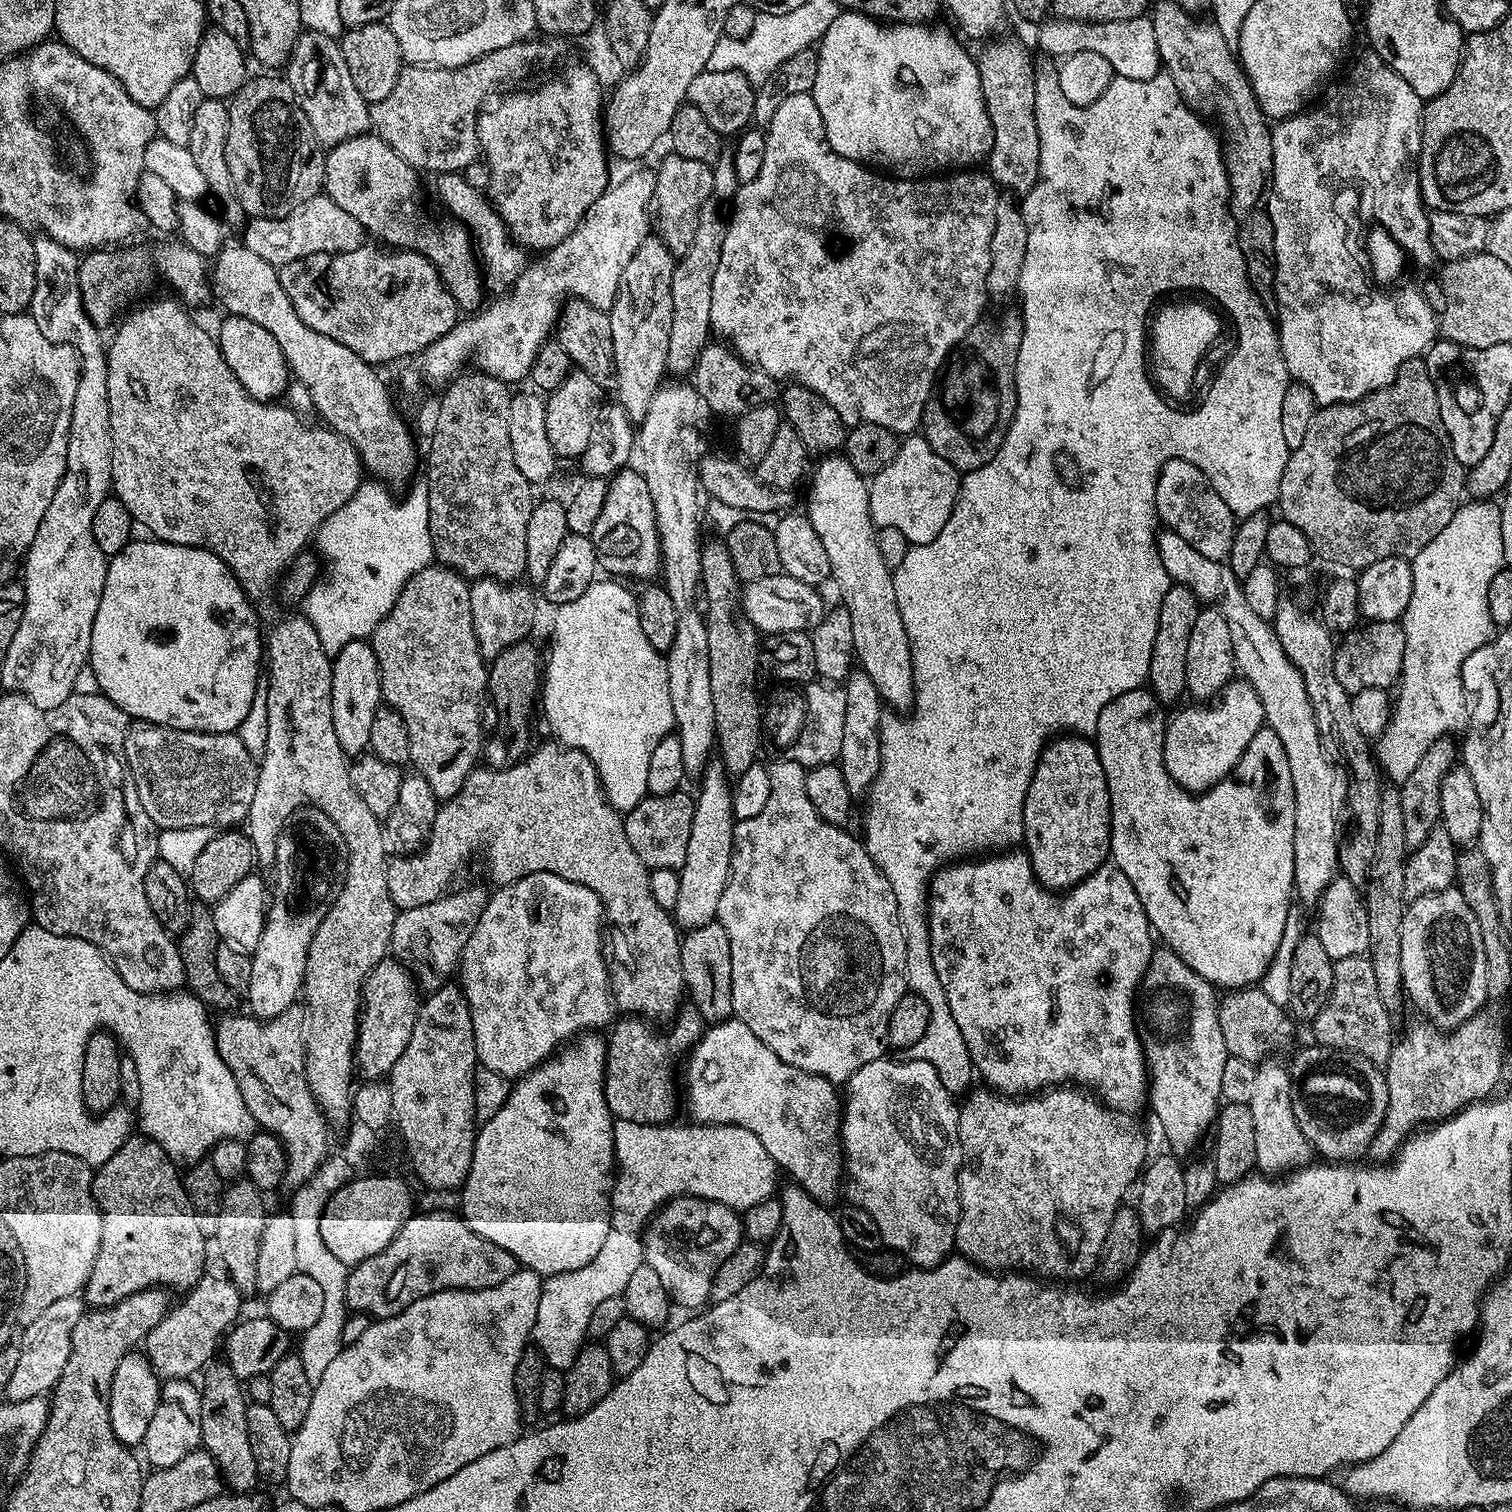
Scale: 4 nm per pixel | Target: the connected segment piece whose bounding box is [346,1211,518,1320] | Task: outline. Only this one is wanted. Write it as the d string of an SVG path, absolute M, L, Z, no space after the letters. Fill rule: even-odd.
M417 1211L402 1226L402 1230L394 1234L394 1242L390 1242L386 1250L378 1250L374 1258L366 1258L360 1264L351 1265L346 1282L346 1302L349 1309L353 1313L364 1313L369 1318L385 1320L406 1310L406 1306L418 1302L418 1298L426 1298L435 1292L482 1290L506 1282L506 1278L510 1278L510 1274L518 1270L514 1254L474 1234L463 1215L453 1212Z

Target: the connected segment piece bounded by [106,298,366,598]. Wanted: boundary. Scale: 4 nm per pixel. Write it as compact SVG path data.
M179 299L148 300L141 308L136 308L124 321L115 325L116 333L107 345L108 377L106 394L110 402L110 434L112 435L112 492L115 499L130 510L137 525L145 524L151 535L158 540L165 540L178 546L194 546L210 550L228 569L235 574L249 597L264 596L272 583L279 581L292 567L294 561L309 547L310 541L320 529L320 523L334 510L346 506L350 498L359 490L366 476L366 469L360 462L358 450L345 436L339 436L327 426L315 428L304 420L299 420L291 407L280 402L255 400L238 382L238 378L226 366L226 358L220 352L219 343L200 324L192 321L193 313Z

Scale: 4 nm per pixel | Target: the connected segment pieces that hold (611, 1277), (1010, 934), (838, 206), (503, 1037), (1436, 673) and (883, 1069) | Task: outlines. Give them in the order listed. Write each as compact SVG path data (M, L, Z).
M616 1120L613 1123L616 1171L612 1182L612 1213L606 1242L602 1242L598 1254L594 1254L594 1258L586 1262L586 1266L573 1272L546 1276L542 1280L542 1298L538 1298L538 1318L532 1327L531 1339L547 1367L566 1370L574 1362L574 1358L578 1358L580 1349L584 1347L589 1335L590 1314L594 1314L594 1309L601 1302L606 1302L606 1298L623 1296L626 1282L630 1282L634 1270L638 1270L638 1266L645 1263L644 1229L648 1221L668 1201L676 1199L677 1196L697 1196L703 1200L724 1204L733 1212L742 1214L750 1206L758 1206L758 1202L773 1199L778 1188L778 1169L774 1158L766 1154L766 1146L758 1142L758 1134L750 1134L750 1130L742 1130L742 1126L733 1124L694 1122L690 1124L690 1128L675 1128L674 1125L672 1122L643 1124L625 1120Z
M1004 850L999 854L988 854L983 858L964 858L959 862L949 862L939 869L933 875L928 886L928 941L930 942L930 958L934 970L938 974L938 982L942 982L944 993L946 994L946 1002L950 1002L950 1014L954 1014L954 1022L958 1022L958 1030L962 1030L962 1038L966 1042L966 1050L972 1059L972 1067L975 1075L980 1076L985 1085L989 1089L995 1090L1009 1098L1020 1098L1025 1094L1036 1094L1041 1090L1047 1090L1053 1086L1079 1086L1085 1090L1091 1090L1103 1103L1109 1108L1115 1108L1117 1112L1126 1112L1129 1114L1139 1113L1139 1108L1145 1107L1146 1101L1150 1096L1150 1077L1148 1075L1148 1065L1144 1059L1144 1048L1140 1045L1140 1033L1138 1031L1138 1020L1134 1015L1134 1005L1138 1000L1138 989L1140 987L1140 979L1144 976L1146 966L1150 962L1154 951L1154 933L1151 924L1149 924L1142 902L1138 898L1138 894L1134 894L1134 886L1130 886L1130 878L1126 878L1126 874L1122 874L1122 870L1118 870L1115 864L1109 862L1103 864L1098 870L1094 870L1094 874L1090 874L1083 880L1081 884L1076 884L1072 888L1064 891L1049 890L1041 888L1036 881L1036 876L1032 873L1032 866L1028 863L1028 853L1024 850Z
M810 94L786 97L778 110L774 110L774 118L770 118L766 125L764 137L766 155L762 158L758 178L754 178L754 182L741 184L730 204L726 243L722 245L718 270L714 270L714 295L710 298L713 333L727 341L740 359L754 368L762 369L767 376L773 376L778 382L795 382L820 395L841 415L842 422L847 426L877 424L897 434L915 433L921 427L924 407L928 405L953 348L971 328L981 323L984 303L990 300L986 290L986 274L990 274L990 238L994 234L998 199L996 183L984 170L960 170L955 174L902 180L881 174L850 158L842 158L830 146L826 126L822 126L822 114L818 114L818 106Z
M531 872L526 878L518 878L518 882L497 887L495 891L489 895L478 926L460 957L458 984L464 989L474 1022L477 1061L495 1074L519 1078L533 1072L565 1042L589 1030L607 1029L613 1023L609 961L600 953L606 948L602 932L600 936L600 927L603 929L606 921L604 907L594 890L578 882L566 882L558 874Z
M1491 499L1461 503L1460 509L1446 522L1442 534L1431 540L1419 554L1411 557L1413 589L1410 602L1402 617L1405 632L1405 656L1402 662L1398 689L1400 697L1395 697L1388 725L1380 733L1374 744L1379 767L1393 785L1403 784L1405 778L1422 762L1422 754L1434 746L1434 742L1445 739L1449 734L1459 733L1468 723L1470 696L1464 690L1460 677L1462 662L1478 646L1490 642L1498 631L1498 625L1490 618L1490 606L1486 594L1490 590L1490 578L1498 574L1504 566L1502 554L1502 530L1500 529L1500 505Z
M881 1058L862 1066L846 1082L848 1096L842 1100L842 1119L840 1122L840 1143L844 1153L844 1174L846 1181L846 1198L848 1204L858 1206L878 1222L880 1239L891 1251L899 1252L905 1261L911 1262L916 1268L934 1268L947 1260L950 1253L956 1247L956 1227L960 1217L960 1163L962 1162L962 1146L958 1134L958 1122L960 1121L960 1108L955 1104L953 1093L948 1091L947 1084L938 1078L938 1070L930 1066L930 1062L922 1062L915 1058L909 1060L888 1060Z

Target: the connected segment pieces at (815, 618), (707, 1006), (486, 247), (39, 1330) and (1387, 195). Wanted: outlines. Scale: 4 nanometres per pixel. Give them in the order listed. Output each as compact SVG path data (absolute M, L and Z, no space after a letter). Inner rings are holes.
M781 571L770 578L747 581L740 594L740 606L761 634L777 636L787 632L808 632L818 626L826 611L823 598L816 592L819 591L813 585L798 582L798 578L790 578Z
M719 922L687 929L680 941L680 957L684 971L686 996L695 1004L698 1014L709 1024L732 1016L732 971L730 970L730 938Z
M441 172L435 177L436 192L442 203L448 207L453 221L459 222L468 229L474 237L474 247L478 253L478 260L482 265L482 275L485 285L493 288L493 293L504 294L516 283L526 267L525 249L521 248L504 225L502 217L496 213L495 206L481 189L470 186L463 175L458 172Z
M79 1295L58 1298L58 1302L42 1310L42 1314L34 1318L34 1322L23 1325L24 1333L18 1336L18 1366L10 1376L6 1389L8 1400L25 1400L51 1393L58 1378L62 1378L62 1370L66 1370L66 1362L70 1362L74 1326L78 1326L85 1311L85 1301Z
M1367 54L1352 68L1348 81L1329 98L1325 104L1317 108L1309 107L1301 110L1295 116L1286 116L1279 121L1280 125L1272 128L1272 145L1274 158L1272 159L1272 178L1270 191L1266 196L1270 222L1274 222L1274 258L1276 259L1276 307L1274 320L1280 333L1280 349L1282 358L1286 362L1289 377L1297 384L1305 384L1314 394L1317 405L1325 404L1353 404L1355 400L1382 390L1398 374L1402 362L1410 362L1423 357L1432 347L1438 336L1438 314L1427 305L1423 291L1400 292L1395 296L1392 290L1385 290L1377 286L1370 273L1368 254L1365 248L1366 224L1356 224L1356 192L1352 188L1364 188L1368 196L1380 196L1380 204L1388 208L1388 212L1400 212L1400 232L1398 243L1405 250L1411 248L1431 249L1430 226L1428 225L1429 209L1424 207L1424 200L1420 196L1420 123L1424 117L1425 101L1413 88L1394 71L1381 56Z

